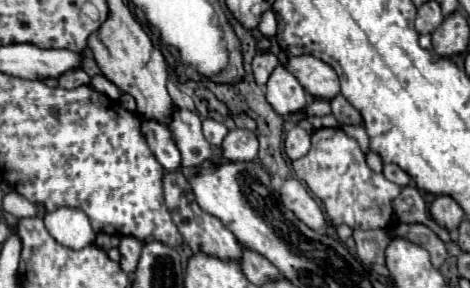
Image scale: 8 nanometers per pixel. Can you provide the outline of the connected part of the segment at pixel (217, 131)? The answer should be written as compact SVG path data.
M206 118L206 120L202 122L202 130L204 130L204 138L206 138L212 146L216 146L216 148L222 146L222 140L224 140L226 134L228 134L228 128L226 128L222 122L216 122L216 120L212 120L212 118Z

